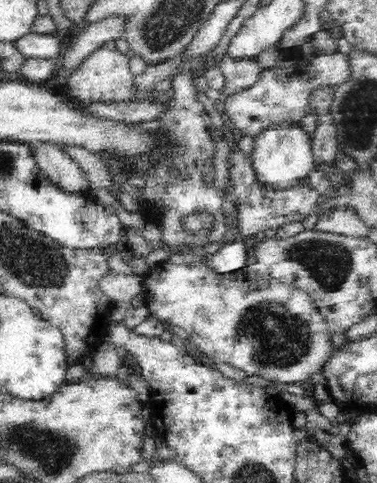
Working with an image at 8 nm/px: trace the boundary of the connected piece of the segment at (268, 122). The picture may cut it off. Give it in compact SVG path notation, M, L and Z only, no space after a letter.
M338 51L332 54L321 54L317 55L311 63L301 61L295 54L289 54L286 61L283 61L279 67L263 70L257 85L249 87L247 91L228 96L223 101L224 113L242 135L254 138L275 124L299 123L302 117L311 112L308 97L317 86L340 86L351 79L353 79L353 72L351 72L349 54Z

